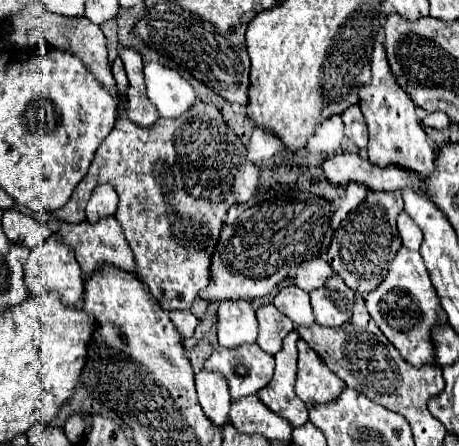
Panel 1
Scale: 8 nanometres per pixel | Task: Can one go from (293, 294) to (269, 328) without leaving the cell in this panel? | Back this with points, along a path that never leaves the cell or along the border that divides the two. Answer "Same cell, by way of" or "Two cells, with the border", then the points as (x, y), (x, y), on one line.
Two cells, with the border (273, 304), (280, 312), (286, 314), (286, 316), (288, 316), (288, 318), (290, 318), (290, 320), (292, 320), (293, 323), (295, 323), (295, 326)

